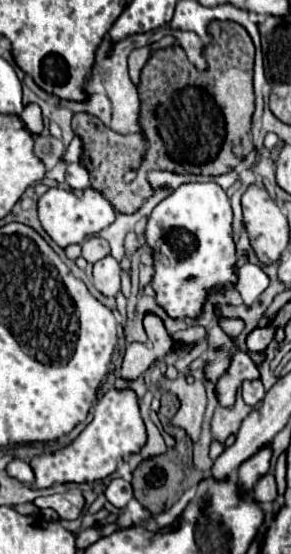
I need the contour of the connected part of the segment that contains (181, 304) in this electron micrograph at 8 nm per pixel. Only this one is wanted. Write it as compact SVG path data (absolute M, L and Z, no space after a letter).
M212 181L184 183L152 211L146 227L148 243L154 247L156 301L170 317L196 319L210 289L236 281L232 209L224 189Z

